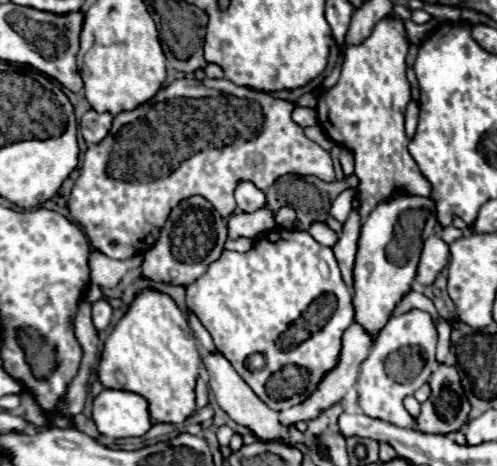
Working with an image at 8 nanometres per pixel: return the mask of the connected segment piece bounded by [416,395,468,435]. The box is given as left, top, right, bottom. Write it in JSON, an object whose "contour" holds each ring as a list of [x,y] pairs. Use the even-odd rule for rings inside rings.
{"contour":[[[460,395],[460,407],[458,407],[458,413],[454,415],[454,419],[442,419],[440,415],[438,415],[438,411],[436,411],[436,407],[434,407],[434,403],[428,399],[428,401],[424,401],[422,403],[422,411],[420,411],[420,415],[418,415],[418,419],[416,419],[416,423],[418,423],[418,429],[420,431],[424,431],[424,433],[454,433],[456,429],[460,429],[464,423],[466,423],[466,401],[464,401],[464,397]]]}

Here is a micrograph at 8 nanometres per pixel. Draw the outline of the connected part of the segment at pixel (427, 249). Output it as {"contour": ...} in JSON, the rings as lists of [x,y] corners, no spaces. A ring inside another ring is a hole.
{"contour":[[[430,235],[424,241],[424,249],[422,249],[416,281],[420,285],[430,285],[436,279],[436,275],[446,267],[448,255],[450,255],[448,243],[444,243],[442,237],[438,237],[438,235]]]}

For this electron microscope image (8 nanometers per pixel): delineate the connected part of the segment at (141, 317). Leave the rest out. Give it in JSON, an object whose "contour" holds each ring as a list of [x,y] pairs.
{"contour":[[[146,289],[132,301],[104,343],[98,379],[104,387],[124,389],[148,401],[148,413],[156,423],[184,423],[194,411],[194,385],[198,379],[200,355],[194,333],[178,309],[164,293]]]}

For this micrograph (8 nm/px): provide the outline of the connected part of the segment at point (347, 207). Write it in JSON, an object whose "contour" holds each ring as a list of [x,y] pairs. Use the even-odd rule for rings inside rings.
{"contour":[[[348,187],[348,189],[344,189],[344,191],[332,201],[330,213],[334,213],[334,217],[336,217],[340,223],[346,221],[348,213],[352,211],[352,199],[354,199],[354,187]]]}

